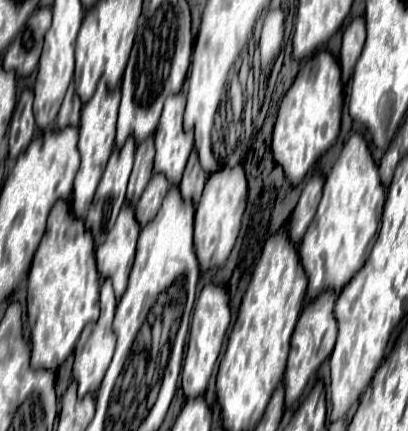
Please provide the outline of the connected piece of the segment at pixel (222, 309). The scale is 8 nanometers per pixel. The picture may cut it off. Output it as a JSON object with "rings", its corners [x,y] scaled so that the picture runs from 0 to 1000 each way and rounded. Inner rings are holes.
{"rings":[[[512,654],[498,664],[478,696],[473,733],[468,733],[468,761],[463,761],[463,794],[449,831],[449,854],[444,854],[444,896],[458,923],[488,919],[502,910],[512,872],[522,863],[522,849],[532,840],[551,770],[566,747],[566,724],[561,724],[561,677],[547,659]]]}

